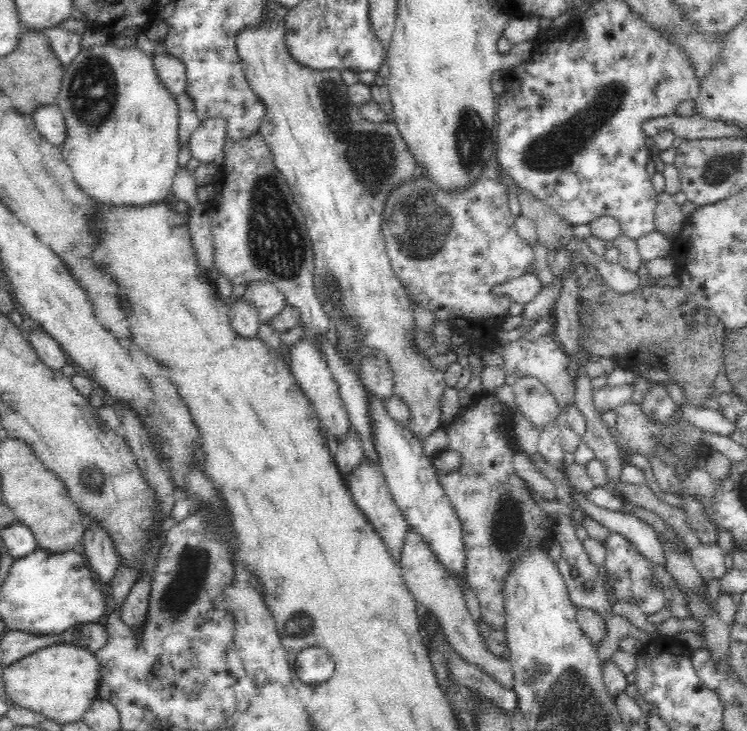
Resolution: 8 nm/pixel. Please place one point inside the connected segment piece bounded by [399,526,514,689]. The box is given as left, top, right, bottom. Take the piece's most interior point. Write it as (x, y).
(432, 586)

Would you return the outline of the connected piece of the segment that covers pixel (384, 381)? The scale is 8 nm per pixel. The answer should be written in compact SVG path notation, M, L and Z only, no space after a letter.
M362 357L359 377L365 384L366 390L376 398L383 399L394 395L393 374L385 357Z

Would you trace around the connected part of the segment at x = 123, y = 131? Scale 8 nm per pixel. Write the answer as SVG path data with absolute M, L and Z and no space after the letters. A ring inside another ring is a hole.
M111 41L88 49L81 47L63 70L56 104L67 128L66 140L60 147L62 157L84 194L106 206L146 206L168 201L173 194L173 178L180 168L179 107L177 98L160 83L152 56L138 47L117 48Z

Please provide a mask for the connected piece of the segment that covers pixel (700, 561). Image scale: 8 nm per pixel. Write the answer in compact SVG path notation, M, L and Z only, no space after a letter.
M699 544L691 550L691 560L706 582L727 574L725 554L717 544Z

